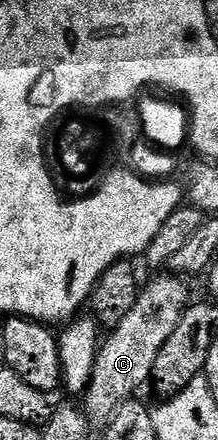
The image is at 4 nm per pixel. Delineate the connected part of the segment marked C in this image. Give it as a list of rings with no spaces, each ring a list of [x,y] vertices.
[[[166,275],[159,277],[142,286],[139,298],[129,311],[125,319],[116,325],[115,329],[106,334],[105,340],[100,344],[99,355],[95,360],[95,367],[91,381],[87,384],[87,391],[82,398],[87,413],[95,421],[106,423],[119,406],[132,400],[135,393],[143,384],[151,381],[153,363],[157,363],[157,354],[161,347],[173,335],[177,323],[181,323],[181,315],[188,305],[192,304],[193,296],[187,290],[182,276]]]

